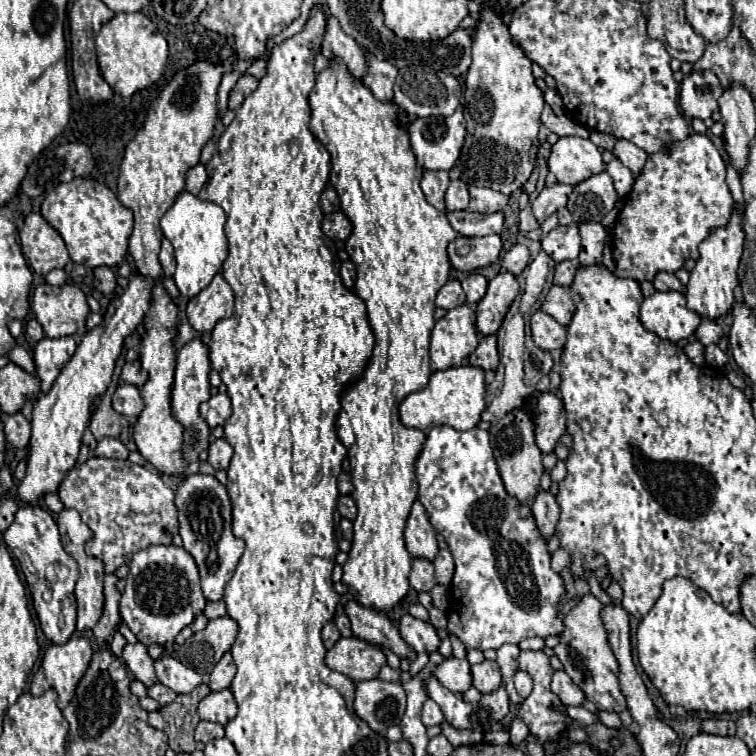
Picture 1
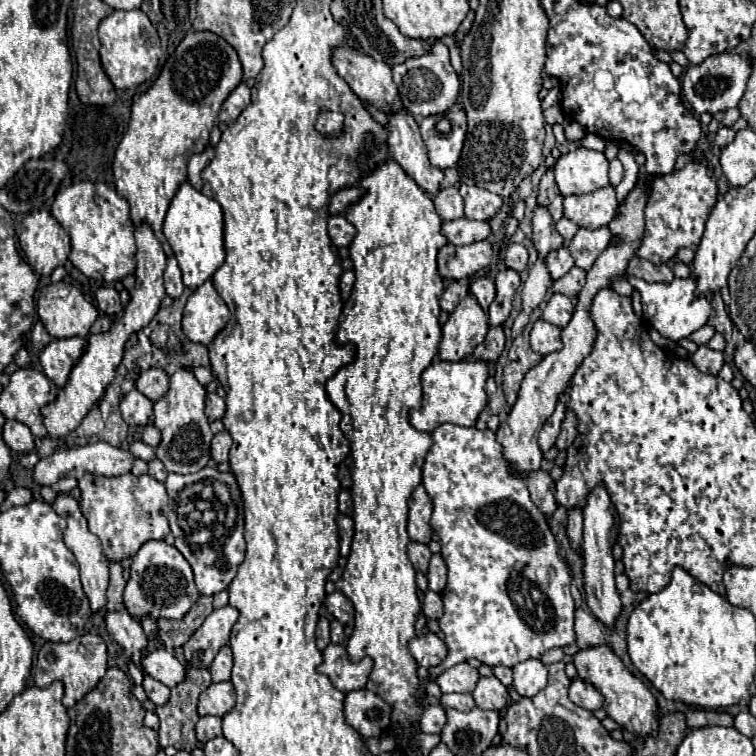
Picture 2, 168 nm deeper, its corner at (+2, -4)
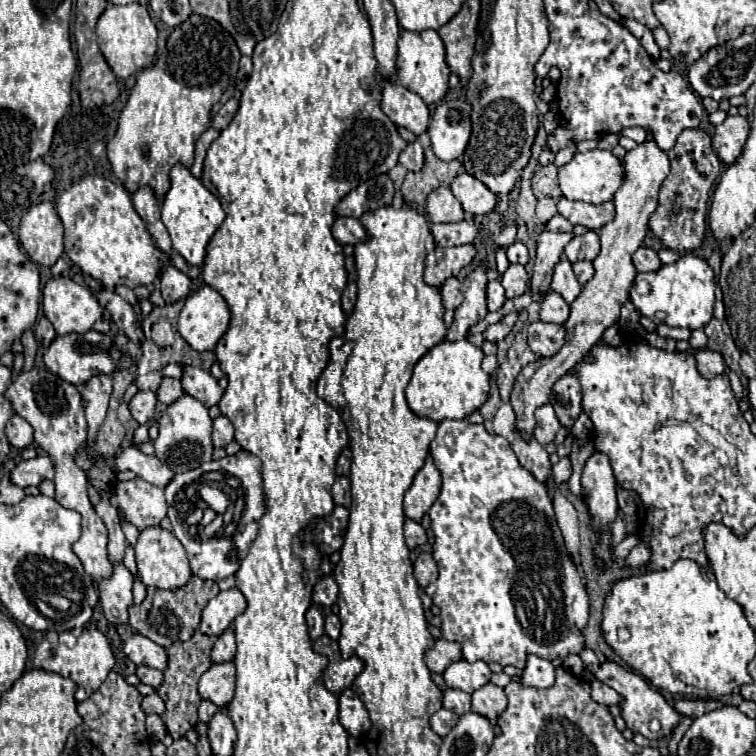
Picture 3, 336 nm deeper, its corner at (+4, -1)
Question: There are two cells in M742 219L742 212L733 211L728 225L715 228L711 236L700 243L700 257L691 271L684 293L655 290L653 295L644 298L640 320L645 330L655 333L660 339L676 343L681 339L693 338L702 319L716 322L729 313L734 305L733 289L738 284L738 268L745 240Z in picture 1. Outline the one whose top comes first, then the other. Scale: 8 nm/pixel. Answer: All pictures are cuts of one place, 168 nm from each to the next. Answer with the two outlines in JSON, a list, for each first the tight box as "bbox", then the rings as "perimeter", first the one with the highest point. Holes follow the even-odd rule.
[{"bbox":[684,211,745,322],"perimeter":[[[733,211],[728,225],[715,228],[711,236],[699,245],[700,257],[691,271],[684,296],[687,309],[698,313],[702,319],[714,322],[723,319],[734,305],[733,289],[738,284],[738,268],[745,240],[742,219],[742,212]]]},{"bbox":[640,290,702,343],"perimeter":[[[655,290],[653,295],[644,298],[640,320],[645,330],[676,343],[693,338],[702,317],[687,309],[684,293]]]}]

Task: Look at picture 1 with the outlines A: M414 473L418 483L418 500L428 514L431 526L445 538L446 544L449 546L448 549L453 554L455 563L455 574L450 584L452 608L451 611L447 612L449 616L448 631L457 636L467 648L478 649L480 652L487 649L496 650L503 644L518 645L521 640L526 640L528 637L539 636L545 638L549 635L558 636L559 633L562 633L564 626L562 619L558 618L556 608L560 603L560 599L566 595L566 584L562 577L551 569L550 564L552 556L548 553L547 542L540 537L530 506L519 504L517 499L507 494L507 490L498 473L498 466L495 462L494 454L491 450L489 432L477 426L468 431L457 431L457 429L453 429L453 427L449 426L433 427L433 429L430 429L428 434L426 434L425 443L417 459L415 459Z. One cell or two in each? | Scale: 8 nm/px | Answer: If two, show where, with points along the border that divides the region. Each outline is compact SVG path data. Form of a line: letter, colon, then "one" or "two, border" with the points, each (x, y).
A: one

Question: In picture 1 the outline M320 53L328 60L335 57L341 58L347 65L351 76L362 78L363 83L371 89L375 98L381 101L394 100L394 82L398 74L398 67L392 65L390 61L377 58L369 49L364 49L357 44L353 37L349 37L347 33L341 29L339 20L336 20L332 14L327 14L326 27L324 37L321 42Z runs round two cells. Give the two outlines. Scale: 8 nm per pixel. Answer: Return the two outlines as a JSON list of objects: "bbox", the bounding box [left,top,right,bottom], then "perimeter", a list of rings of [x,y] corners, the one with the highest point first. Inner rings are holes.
[{"bbox":[320,14,367,78],"perimeter":[[[327,14],[326,17],[326,27],[320,53],[328,60],[335,57],[341,58],[347,65],[351,76],[362,78],[366,74],[367,65],[362,46],[341,29],[339,20],[336,20],[332,14]]]},{"bbox":[362,48,398,101],"perimeter":[[[362,48],[367,65],[367,71],[362,77],[363,83],[371,89],[375,98],[381,101],[394,100],[394,82],[398,74],[398,67],[390,61],[377,58],[369,49]]]}]

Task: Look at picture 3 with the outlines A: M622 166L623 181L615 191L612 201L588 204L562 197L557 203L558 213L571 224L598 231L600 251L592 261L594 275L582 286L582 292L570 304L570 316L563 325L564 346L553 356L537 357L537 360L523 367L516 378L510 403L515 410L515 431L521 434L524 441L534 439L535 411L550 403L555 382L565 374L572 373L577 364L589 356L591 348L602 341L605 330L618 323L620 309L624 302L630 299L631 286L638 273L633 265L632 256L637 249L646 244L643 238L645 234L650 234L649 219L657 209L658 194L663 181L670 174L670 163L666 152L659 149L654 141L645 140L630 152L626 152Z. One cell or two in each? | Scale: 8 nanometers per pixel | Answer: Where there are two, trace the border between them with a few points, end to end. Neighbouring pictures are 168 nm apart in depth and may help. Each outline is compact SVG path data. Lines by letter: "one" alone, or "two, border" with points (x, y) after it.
A: two, border (612, 201), (614, 205), (613, 217), (597, 230)

